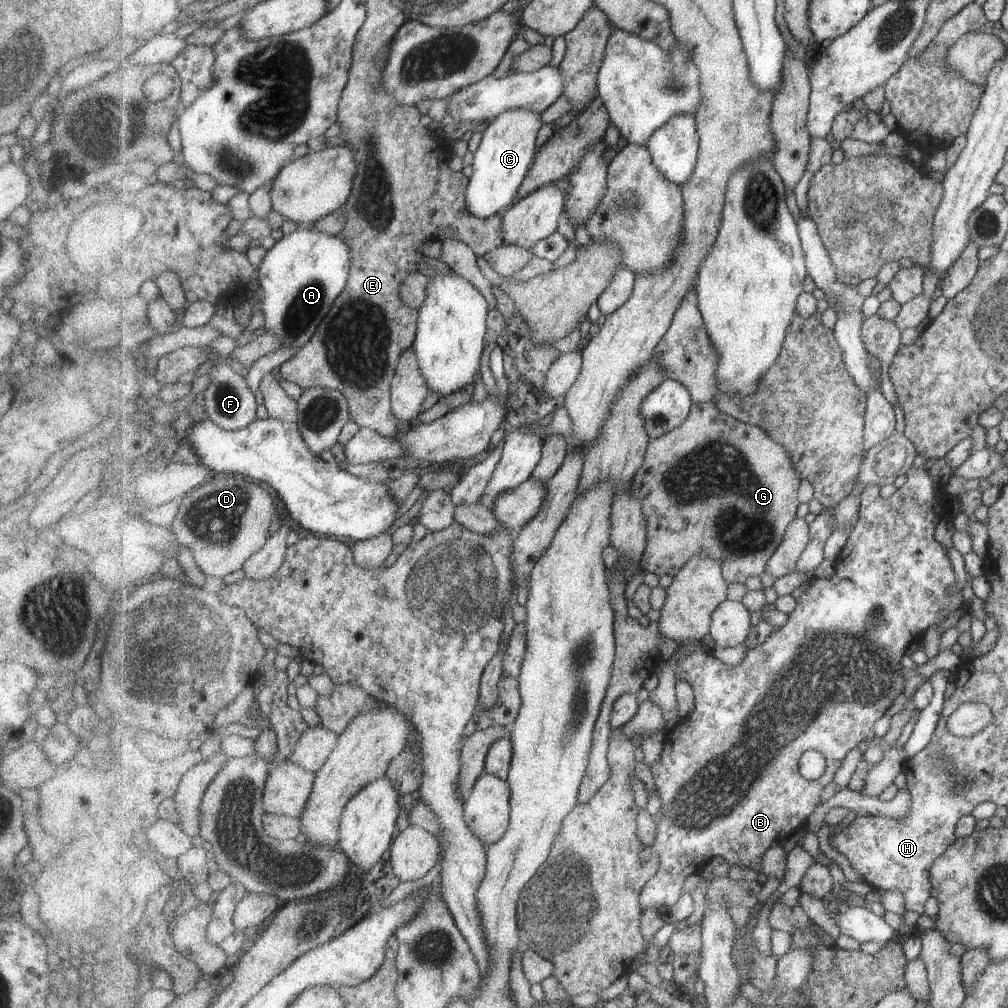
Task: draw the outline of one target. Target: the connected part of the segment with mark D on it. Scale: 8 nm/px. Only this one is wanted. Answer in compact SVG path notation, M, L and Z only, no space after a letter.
M240 474L215 475L213 482L182 499L173 531L181 546L193 550L203 574L223 578L243 569L247 560L270 539L273 500L257 483Z

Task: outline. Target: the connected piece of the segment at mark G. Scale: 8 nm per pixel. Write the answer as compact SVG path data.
M715 401L694 403L690 415L681 426L674 428L671 432L667 432L667 434L663 434L663 436L659 436L659 438L650 440L646 462L643 463L639 472L635 474L632 483L631 492L633 492L633 496L641 498L645 516L648 518L648 545L641 561L642 571L651 572L658 577L664 574L674 577L677 576L677 573L681 571L684 565L689 563L691 558L700 555L719 560L723 566L723 576L726 577L729 583L741 582L741 584L745 584L747 578L751 576L761 576L761 574L767 571L770 558L783 542L783 538L785 538L790 524L793 524L797 518L797 506L799 506L797 492L799 492L799 486L801 486L801 478L799 478L798 473L795 472L790 453L787 452L785 446L780 442L775 442L775 439L771 438L765 430L758 426L744 423L743 421L737 420L734 416L728 415L718 407Z

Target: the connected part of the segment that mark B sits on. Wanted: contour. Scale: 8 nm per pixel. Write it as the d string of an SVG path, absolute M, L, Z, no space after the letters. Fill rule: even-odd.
M923 466L911 467L906 474L906 482L902 487L887 498L879 494L879 486L867 486L861 496L861 514L859 522L849 534L848 540L835 561L835 572L829 579L814 579L809 588L797 598L797 608L789 615L789 620L783 628L774 629L770 636L746 654L741 664L729 665L719 660L711 649L705 645L695 647L691 654L679 660L677 664L677 680L689 682L693 687L696 696L696 703L693 712L686 716L680 725L671 733L671 738L665 743L665 750L661 755L661 760L653 764L650 768L654 774L657 784L657 792L663 802L663 818L661 818L657 828L657 842L653 846L654 852L659 853L660 868L659 872L643 887L641 904L643 908L655 908L657 913L664 916L677 904L683 896L683 884L689 876L699 873L702 866L711 858L721 856L725 858L731 866L743 866L761 871L764 855L769 848L777 842L784 842L797 831L806 829L806 824L810 816L814 814L819 805L824 803L823 790L827 788L829 782L835 784L835 776L845 758L849 756L851 750L857 746L869 745L878 741L873 733L873 724L883 718L883 715L893 700L903 694L906 676L903 674L903 656L912 642L920 643L923 636L931 626L943 622L949 614L957 612L963 606L963 594L957 590L957 574L953 566L949 553L937 542L935 538L935 528L942 519L935 510L941 506L941 494L937 488L937 482L929 476L929 472ZM810 750L821 750L829 762L829 773L819 780L807 780L803 778L799 768L799 760L805 752Z

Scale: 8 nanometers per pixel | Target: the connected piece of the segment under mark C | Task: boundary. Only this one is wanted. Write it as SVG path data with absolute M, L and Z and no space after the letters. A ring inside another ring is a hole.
M527 108L507 110L489 122L479 150L474 154L473 172L465 191L467 208L471 214L487 219L501 215L505 212L505 208L508 209L515 203L519 189L535 162L538 151L537 132L541 126L543 126L541 114L531 112Z

